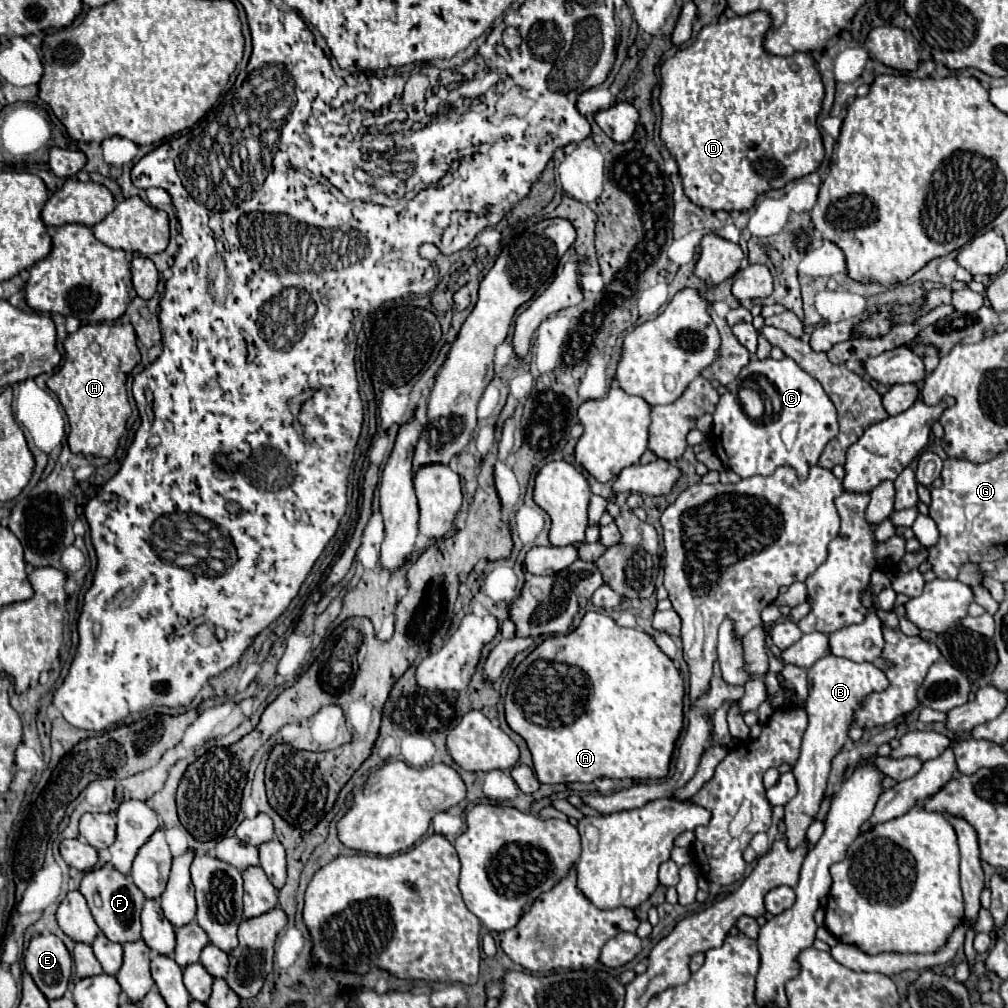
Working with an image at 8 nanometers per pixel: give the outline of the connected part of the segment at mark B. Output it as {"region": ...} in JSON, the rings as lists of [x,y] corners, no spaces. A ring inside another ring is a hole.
{"region":[[[826,655],[812,665],[812,669],[808,671],[808,683],[810,683],[810,689],[808,689],[810,695],[804,703],[804,709],[808,713],[808,727],[802,737],[800,757],[794,765],[798,793],[784,807],[788,849],[796,849],[804,841],[808,827],[816,819],[814,815],[804,811],[820,811],[820,803],[826,795],[830,763],[848,739],[848,729],[854,723],[856,709],[860,709],[860,705],[864,703],[864,697],[868,697],[874,691],[884,691],[890,685],[884,669],[876,667],[874,663],[868,663],[868,661],[854,663],[850,659],[842,659],[834,655]]]}

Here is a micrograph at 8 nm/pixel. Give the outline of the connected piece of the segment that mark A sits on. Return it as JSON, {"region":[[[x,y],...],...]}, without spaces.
{"region":[[[588,611],[580,619],[578,627],[566,635],[554,635],[544,639],[514,671],[512,681],[508,685],[508,693],[504,697],[506,703],[506,721],[512,731],[516,731],[530,747],[532,757],[534,757],[534,769],[536,777],[540,783],[592,783],[594,779],[600,777],[610,777],[610,779],[664,779],[668,773],[674,741],[680,735],[682,729],[682,697],[684,697],[684,681],[678,673],[678,669],[672,665],[672,661],[658,649],[654,639],[646,635],[642,629],[626,629],[618,627],[608,615]]]}

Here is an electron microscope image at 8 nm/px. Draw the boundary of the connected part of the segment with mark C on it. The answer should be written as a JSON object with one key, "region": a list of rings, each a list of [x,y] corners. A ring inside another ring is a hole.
{"region":[[[752,359],[732,385],[728,385],[728,391],[720,395],[720,401],[714,411],[714,425],[712,425],[712,449],[720,457],[720,461],[738,473],[740,477],[752,477],[752,475],[772,475],[776,467],[790,465],[798,471],[800,479],[808,477],[808,469],[818,463],[818,457],[824,449],[824,445],[836,437],[838,433],[838,421],[836,421],[836,407],[824,393],[822,385],[810,377],[806,371],[802,371],[794,359]],[[752,389],[762,405],[764,411],[758,417],[750,417],[744,407],[740,405],[740,391]],[[788,423],[798,423],[798,435],[794,443],[788,447],[782,441],[782,429]]]}

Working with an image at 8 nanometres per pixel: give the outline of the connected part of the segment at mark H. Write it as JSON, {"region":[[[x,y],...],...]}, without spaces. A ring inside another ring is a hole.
{"region":[[[130,324],[82,325],[64,339],[64,351],[64,365],[46,385],[56,393],[68,415],[70,451],[92,457],[112,457],[132,413],[126,393],[126,375],[140,361],[136,333]]]}

